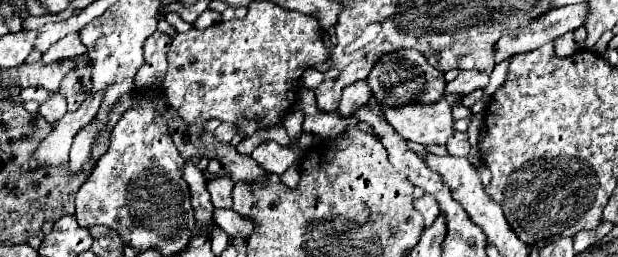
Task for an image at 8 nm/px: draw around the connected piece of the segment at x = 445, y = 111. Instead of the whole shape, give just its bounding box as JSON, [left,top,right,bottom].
[385,100,453,146]

